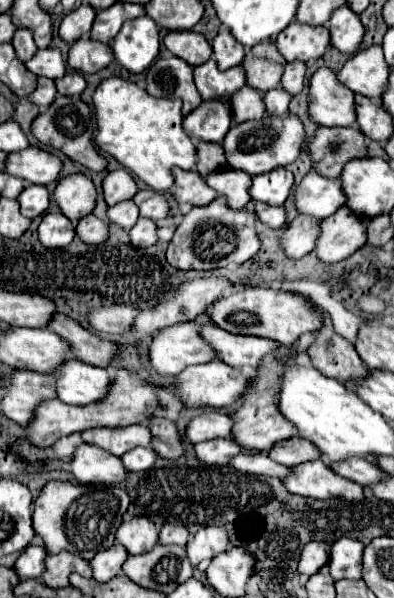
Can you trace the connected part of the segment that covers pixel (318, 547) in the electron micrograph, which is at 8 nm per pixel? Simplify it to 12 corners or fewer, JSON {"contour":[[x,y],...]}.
{"contour":[[309,542],[299,558],[299,574],[313,576],[329,560],[327,542]]}

